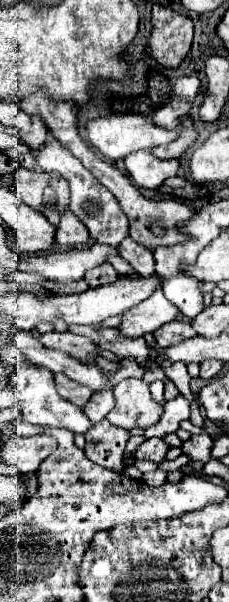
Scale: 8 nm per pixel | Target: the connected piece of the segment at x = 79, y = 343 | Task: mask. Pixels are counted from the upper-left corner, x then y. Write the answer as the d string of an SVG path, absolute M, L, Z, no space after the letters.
M49 332L41 336L41 342L47 348L67 352L71 356L77 356L77 360L83 360L83 362L93 362L93 356L97 354L97 346L91 340L87 340L85 336L71 334L71 332L63 332L63 334Z

